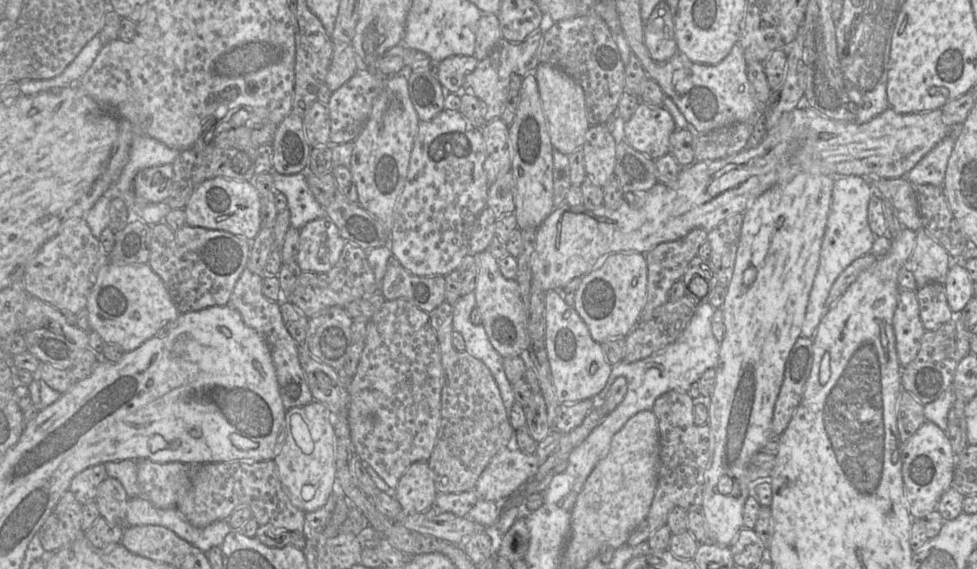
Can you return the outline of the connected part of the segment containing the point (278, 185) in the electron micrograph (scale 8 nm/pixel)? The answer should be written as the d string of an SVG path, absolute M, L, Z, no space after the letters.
M274 170L268 173L273 176L275 189L287 198L291 227L300 231L308 222L326 216L309 189L305 173L283 175Z

